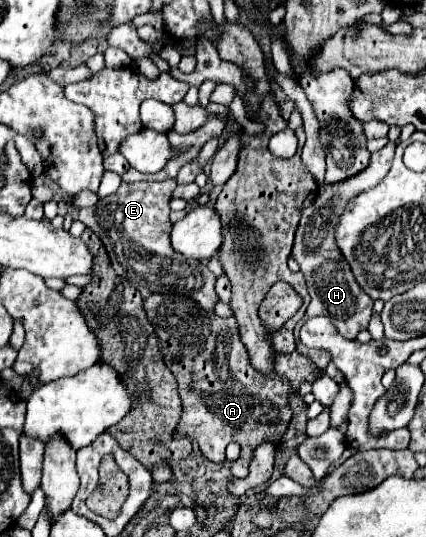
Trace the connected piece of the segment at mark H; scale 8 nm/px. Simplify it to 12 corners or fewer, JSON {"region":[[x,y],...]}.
{"region":[[395,143],[365,171],[325,187],[303,211],[293,257],[307,279],[309,317],[355,339],[373,315],[337,249],[349,199],[389,173]]}

